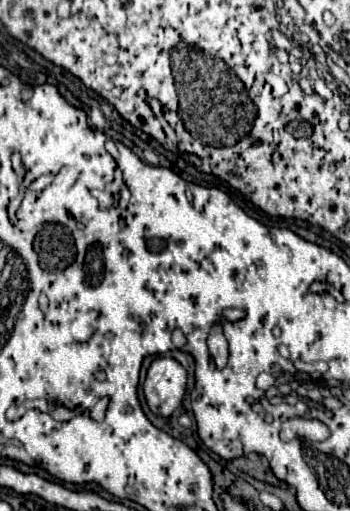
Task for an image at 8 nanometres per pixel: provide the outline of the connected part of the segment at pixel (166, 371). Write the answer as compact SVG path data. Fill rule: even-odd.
M158 357L152 361L146 381L144 395L152 413L170 417L180 407L186 393L186 369L172 357Z

